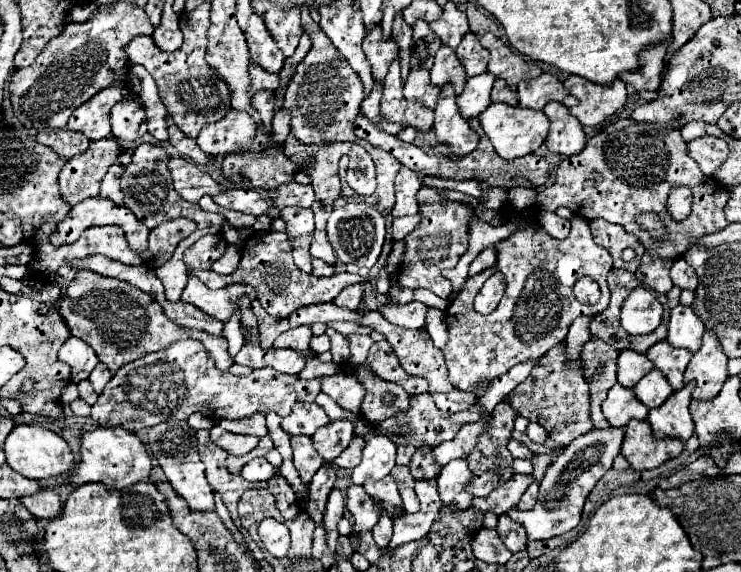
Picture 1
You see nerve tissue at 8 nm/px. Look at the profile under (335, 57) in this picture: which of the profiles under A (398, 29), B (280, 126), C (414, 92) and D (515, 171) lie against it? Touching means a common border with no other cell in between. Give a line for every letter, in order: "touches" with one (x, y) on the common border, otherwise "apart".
A: apart
B: touches (290, 116)
C: apart
D: touches (353, 127)

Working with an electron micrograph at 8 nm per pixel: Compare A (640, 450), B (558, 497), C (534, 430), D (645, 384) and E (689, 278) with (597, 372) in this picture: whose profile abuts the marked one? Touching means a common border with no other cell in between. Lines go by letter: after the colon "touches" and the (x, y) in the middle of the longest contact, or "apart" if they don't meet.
A: apart
B: touches (602, 429)
C: apart
D: apart
E: apart

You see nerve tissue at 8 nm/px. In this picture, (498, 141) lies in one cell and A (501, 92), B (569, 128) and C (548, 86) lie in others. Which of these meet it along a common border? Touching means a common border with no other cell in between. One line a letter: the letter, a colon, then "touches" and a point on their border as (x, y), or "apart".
A: touches (504, 102)
B: touches (548, 124)
C: touches (530, 107)

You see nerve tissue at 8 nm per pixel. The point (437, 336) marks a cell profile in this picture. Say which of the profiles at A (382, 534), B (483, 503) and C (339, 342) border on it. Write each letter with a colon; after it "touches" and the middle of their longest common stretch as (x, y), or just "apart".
A: apart
B: apart
C: apart

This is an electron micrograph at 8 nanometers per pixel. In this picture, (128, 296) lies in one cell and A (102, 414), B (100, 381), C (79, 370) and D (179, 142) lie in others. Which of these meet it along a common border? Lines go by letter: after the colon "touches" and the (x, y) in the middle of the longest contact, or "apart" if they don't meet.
A: touches (172, 344)
B: touches (106, 366)
C: touches (87, 344)
D: apart

